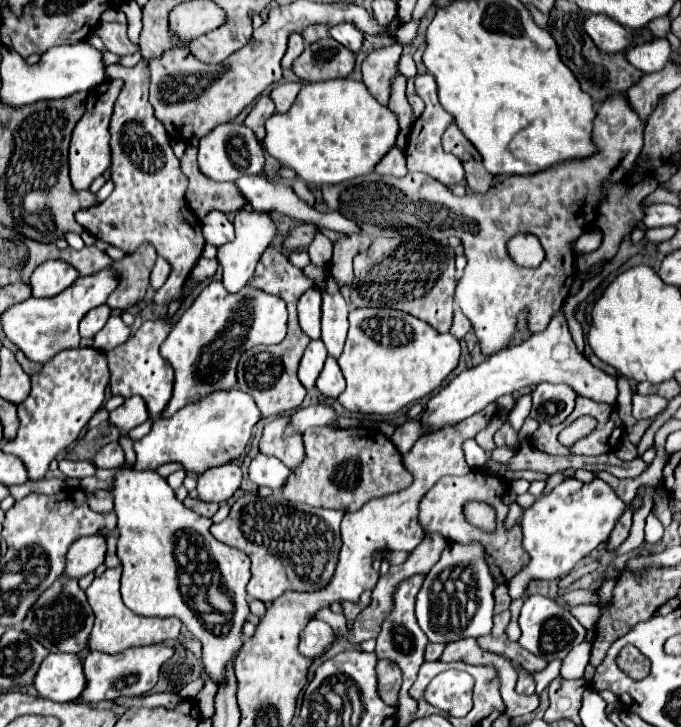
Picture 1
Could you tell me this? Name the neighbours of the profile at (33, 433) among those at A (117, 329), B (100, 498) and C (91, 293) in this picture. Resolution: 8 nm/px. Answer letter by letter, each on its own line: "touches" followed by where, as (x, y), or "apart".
A: touches (98, 350)
B: apart
C: touches (61, 351)

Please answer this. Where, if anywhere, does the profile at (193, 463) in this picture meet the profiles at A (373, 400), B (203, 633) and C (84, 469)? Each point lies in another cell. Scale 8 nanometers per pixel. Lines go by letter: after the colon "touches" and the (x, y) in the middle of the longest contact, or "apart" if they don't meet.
A: apart
B: touches (143, 470)
C: apart

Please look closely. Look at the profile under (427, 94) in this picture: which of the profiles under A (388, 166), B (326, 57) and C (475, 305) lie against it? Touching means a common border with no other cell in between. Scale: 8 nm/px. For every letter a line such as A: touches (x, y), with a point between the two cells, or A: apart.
A: touches (405, 161)
B: apart
C: touches (429, 175)

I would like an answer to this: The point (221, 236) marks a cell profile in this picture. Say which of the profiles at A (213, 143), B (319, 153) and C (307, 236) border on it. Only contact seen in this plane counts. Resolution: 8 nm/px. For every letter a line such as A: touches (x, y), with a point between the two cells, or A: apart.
A: apart
B: apart
C: apart

